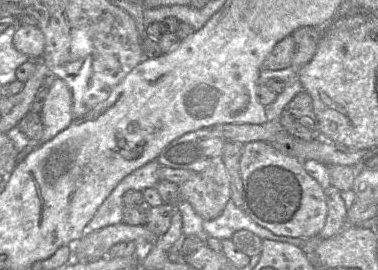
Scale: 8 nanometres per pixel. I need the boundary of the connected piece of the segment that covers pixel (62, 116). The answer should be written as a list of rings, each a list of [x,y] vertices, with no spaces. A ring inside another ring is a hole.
[[[58,77],[52,78],[40,115],[43,133],[39,139],[31,140],[30,144],[18,153],[18,162],[25,159],[34,149],[54,138],[73,121],[71,92],[64,80]]]

